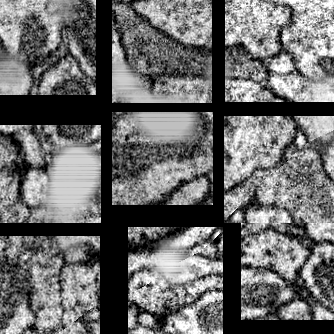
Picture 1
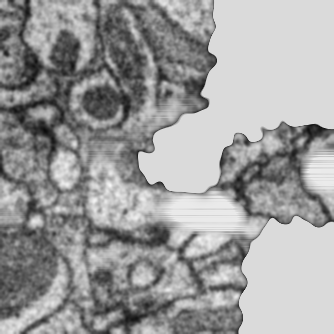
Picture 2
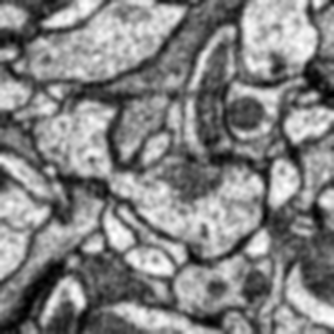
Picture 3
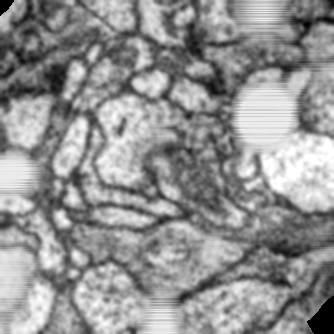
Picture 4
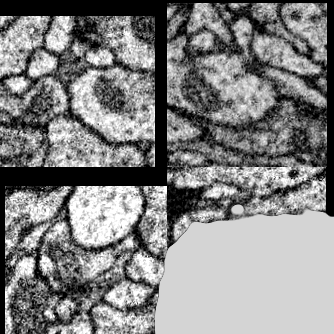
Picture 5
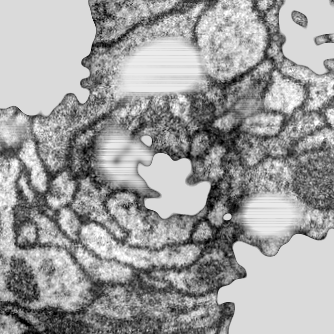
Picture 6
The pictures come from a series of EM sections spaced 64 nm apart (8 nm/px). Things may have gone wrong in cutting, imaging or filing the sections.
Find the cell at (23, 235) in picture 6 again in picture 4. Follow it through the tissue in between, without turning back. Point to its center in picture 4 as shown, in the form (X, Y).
(12, 204)

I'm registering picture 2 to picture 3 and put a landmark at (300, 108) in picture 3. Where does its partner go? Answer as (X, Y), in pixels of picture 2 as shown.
(45, 103)

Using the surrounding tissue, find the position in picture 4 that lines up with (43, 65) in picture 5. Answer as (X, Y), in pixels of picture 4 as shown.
(150, 80)

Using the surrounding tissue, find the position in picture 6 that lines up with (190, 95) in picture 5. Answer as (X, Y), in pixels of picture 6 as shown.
(20, 294)

